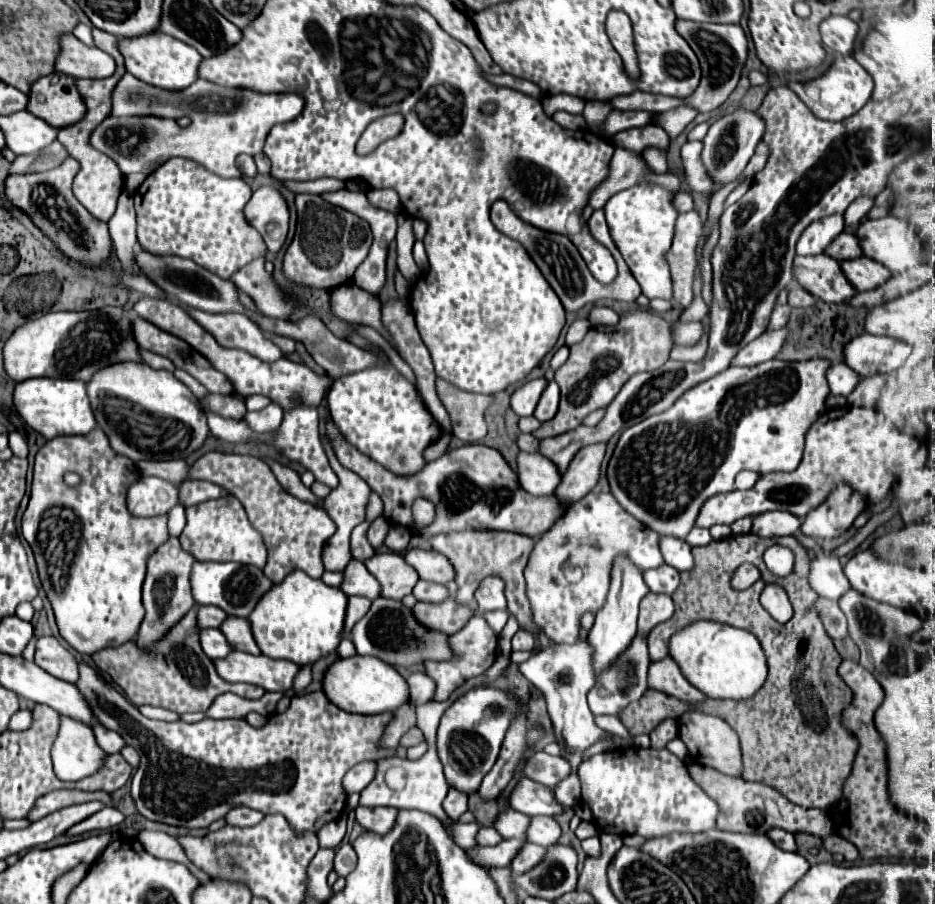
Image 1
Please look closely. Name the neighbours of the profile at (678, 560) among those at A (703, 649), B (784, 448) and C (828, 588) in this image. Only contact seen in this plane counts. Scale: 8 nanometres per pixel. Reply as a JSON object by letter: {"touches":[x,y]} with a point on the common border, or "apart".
{"A":"apart","B":{"touches":[672,536]},"C":"apart"}

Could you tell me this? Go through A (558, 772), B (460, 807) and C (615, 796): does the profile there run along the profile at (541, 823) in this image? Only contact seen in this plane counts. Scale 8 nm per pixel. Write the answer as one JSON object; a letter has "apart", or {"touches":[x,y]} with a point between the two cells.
{"A":"apart","B":"apart","C":"apart"}

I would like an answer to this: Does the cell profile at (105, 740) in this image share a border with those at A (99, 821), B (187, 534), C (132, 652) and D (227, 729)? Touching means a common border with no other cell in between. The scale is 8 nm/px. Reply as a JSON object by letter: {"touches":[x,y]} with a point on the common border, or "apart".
{"A":"apart","B":"apart","C":"apart","D":{"touches":[113,731]}}

